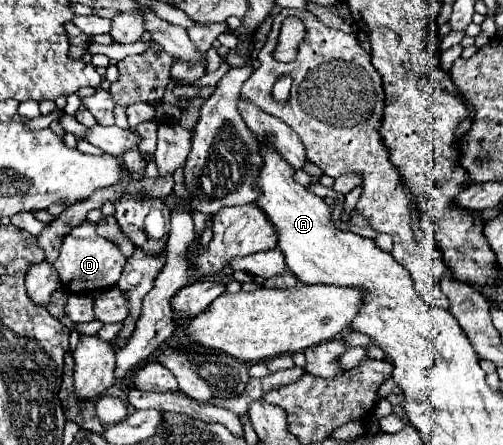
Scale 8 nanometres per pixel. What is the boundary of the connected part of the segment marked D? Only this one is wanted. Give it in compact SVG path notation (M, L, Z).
M83 222L79 226L71 228L71 232L63 238L63 242L59 246L59 258L53 266L59 272L59 278L65 286L65 290L89 292L89 290L103 290L103 288L115 286L125 262L127 262L127 258L119 252L119 248L95 232L93 222Z

